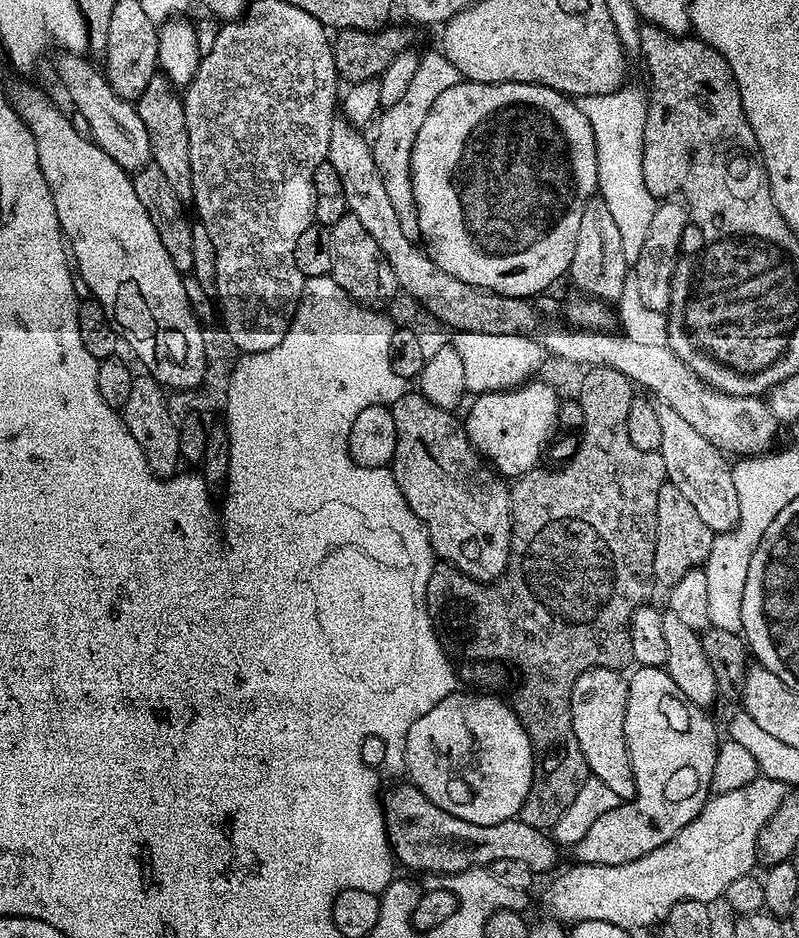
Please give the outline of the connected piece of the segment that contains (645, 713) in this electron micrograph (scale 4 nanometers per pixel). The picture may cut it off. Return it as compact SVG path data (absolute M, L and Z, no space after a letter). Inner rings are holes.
M664 668L635 669L633 676L627 677L628 697L626 698L626 750L630 754L630 766L636 779L636 796L627 802L621 802L614 810L602 814L586 838L574 846L575 859L582 864L605 864L618 866L620 863L632 862L650 850L670 842L688 823L698 818L704 804L713 795L714 758L718 758L720 740L716 736L716 724L707 715L705 709L699 708L670 678Z

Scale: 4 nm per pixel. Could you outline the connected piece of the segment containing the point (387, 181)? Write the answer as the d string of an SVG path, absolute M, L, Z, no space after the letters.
M443 51L424 52L406 94L394 106L383 109L374 124L376 137L370 140L374 166L378 166L378 174L382 174L382 186L386 186L386 195L398 214L398 227L402 229L402 234L411 238L420 235L412 185L414 140L418 138L418 130L422 130L422 122L426 122L426 114L430 114L430 106L434 106L439 96L450 90L450 86L461 83L461 80L459 70L454 62L450 62L450 58L444 56Z

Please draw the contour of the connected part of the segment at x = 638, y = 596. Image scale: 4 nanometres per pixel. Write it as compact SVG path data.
M589 367L580 384L578 399L584 407L584 426L580 438L580 445L574 454L574 458L563 466L537 466L531 468L524 476L515 477L511 485L512 494L512 549L508 559L508 568L499 580L491 584L483 584L469 576L464 576L453 564L437 563L430 574L430 582L426 586L426 602L428 613L437 633L442 634L443 639L449 645L461 648L470 659L475 662L497 662L496 660L513 660L520 671L520 689L516 697L511 697L510 705L516 711L516 716L522 722L522 726L532 739L532 751L536 754L536 769L532 775L530 794L526 794L526 802L522 802L519 819L526 822L526 826L551 830L566 814L570 802L578 798L578 790L588 780L590 775L588 763L578 746L578 738L574 738L574 726L566 728L566 722L572 722L570 702L574 682L586 670L591 668L609 667L612 660L632 660L632 646L630 644L630 625L632 615L638 609L645 607L648 591L654 588L652 567L654 566L654 550L656 549L656 519L658 518L658 490L666 483L666 466L662 462L659 452L647 452L638 450L634 442L630 442L630 434L626 434L626 417L630 414L630 402L634 398L634 385L631 380L613 368Z

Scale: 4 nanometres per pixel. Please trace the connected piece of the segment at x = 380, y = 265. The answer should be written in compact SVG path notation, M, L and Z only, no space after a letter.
M351 214L331 225L331 230L334 262L330 275L357 304L363 304L366 308L383 309L383 304L390 303L398 296L398 285L394 270L390 270L390 262L380 253L378 242L370 236L370 230L366 230L366 226L362 226L362 222L358 222L358 218Z

